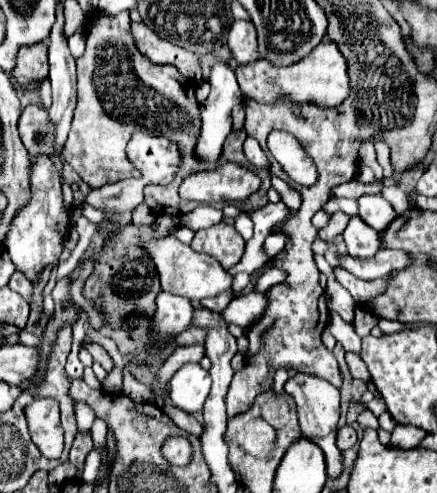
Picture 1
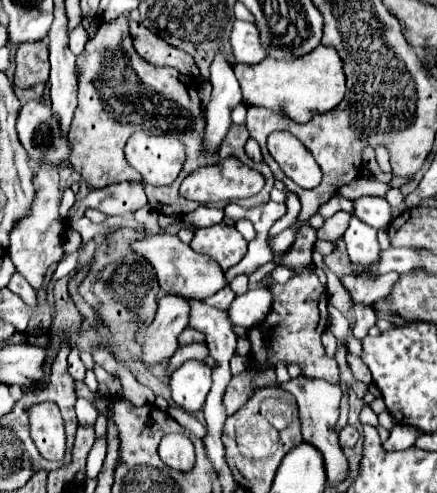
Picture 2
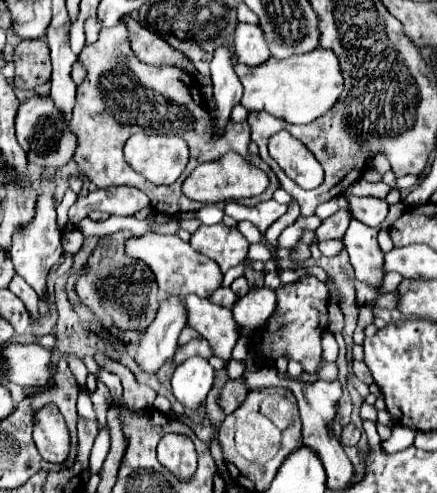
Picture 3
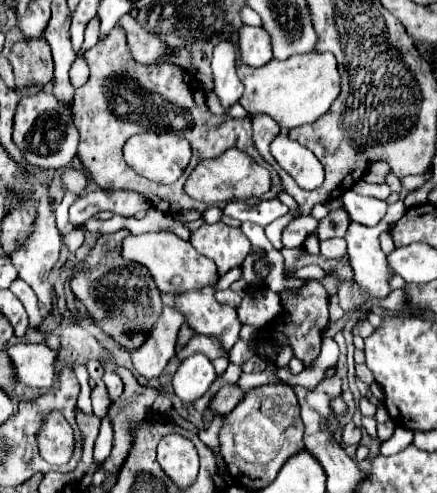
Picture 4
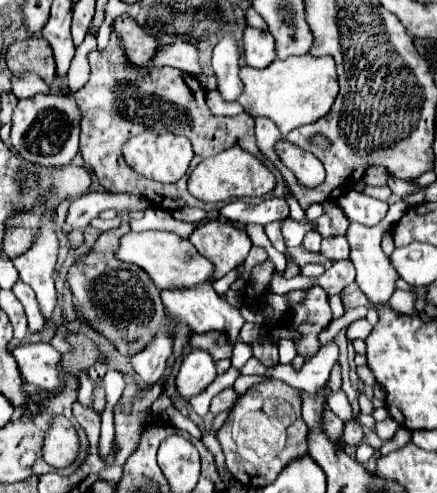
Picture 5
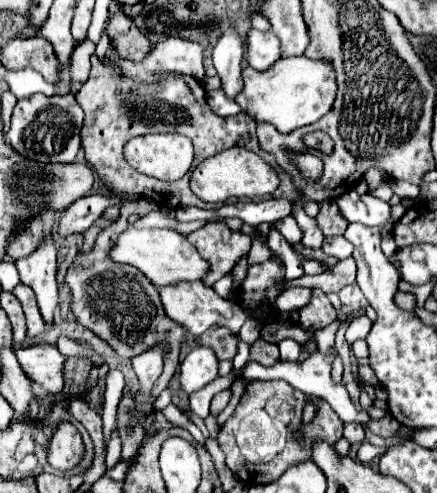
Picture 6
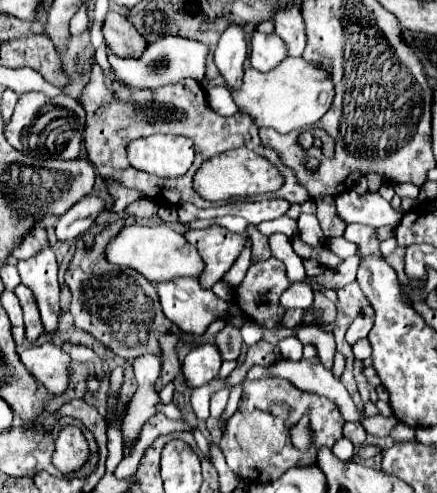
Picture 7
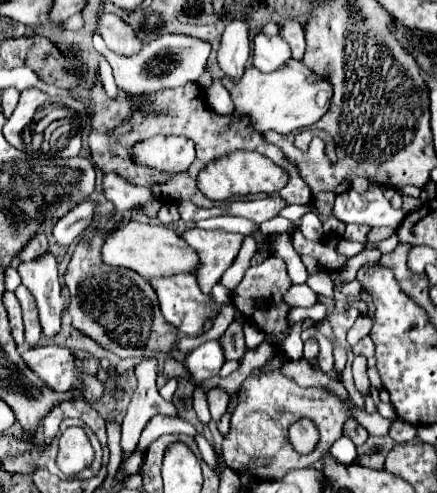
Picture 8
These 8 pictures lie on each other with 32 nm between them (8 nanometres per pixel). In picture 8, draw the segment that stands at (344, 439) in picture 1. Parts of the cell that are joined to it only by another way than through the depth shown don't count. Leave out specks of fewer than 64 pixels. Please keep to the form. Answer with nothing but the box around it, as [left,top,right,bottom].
[344,420,368,446]

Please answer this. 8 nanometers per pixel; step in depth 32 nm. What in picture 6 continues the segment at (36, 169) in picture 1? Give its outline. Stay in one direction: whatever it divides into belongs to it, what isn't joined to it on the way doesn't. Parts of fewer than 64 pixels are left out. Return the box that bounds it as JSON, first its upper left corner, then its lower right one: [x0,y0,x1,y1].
[16,234,58,326]

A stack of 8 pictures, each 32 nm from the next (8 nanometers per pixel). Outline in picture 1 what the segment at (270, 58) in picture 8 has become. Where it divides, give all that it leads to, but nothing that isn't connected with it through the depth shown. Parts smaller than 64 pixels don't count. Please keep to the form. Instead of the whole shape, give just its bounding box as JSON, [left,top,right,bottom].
[228,20,262,64]

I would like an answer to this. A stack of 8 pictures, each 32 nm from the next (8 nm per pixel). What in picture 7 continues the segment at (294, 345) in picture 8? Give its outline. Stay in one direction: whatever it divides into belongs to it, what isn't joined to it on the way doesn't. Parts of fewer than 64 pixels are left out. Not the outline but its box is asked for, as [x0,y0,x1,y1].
[278,335,304,361]

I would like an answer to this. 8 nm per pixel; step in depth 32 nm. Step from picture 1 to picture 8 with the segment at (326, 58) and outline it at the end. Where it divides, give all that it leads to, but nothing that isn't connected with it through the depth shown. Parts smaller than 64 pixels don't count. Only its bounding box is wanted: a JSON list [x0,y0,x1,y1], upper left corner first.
[222,60,332,134]

